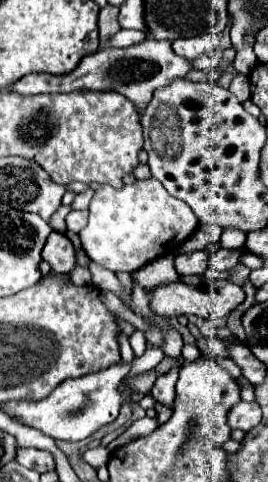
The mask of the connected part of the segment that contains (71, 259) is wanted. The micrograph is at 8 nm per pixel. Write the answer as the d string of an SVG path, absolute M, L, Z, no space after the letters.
M53 231L43 247L43 261L47 261L57 275L69 273L75 267L75 249L71 241L63 233Z

